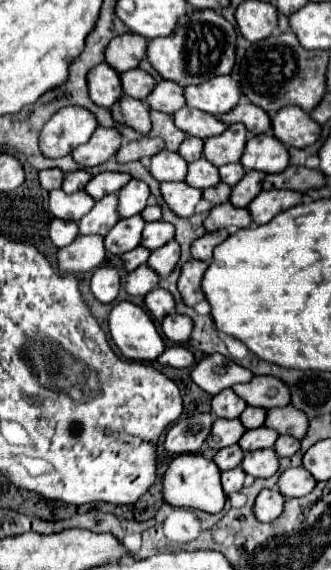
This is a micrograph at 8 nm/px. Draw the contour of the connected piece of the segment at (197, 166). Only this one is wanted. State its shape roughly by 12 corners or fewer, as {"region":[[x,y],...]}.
{"region":[[205,158],[189,164],[185,182],[205,190],[219,184],[217,168]]}

